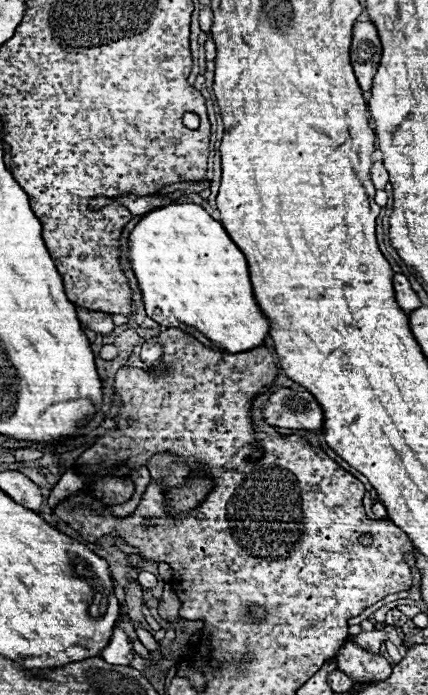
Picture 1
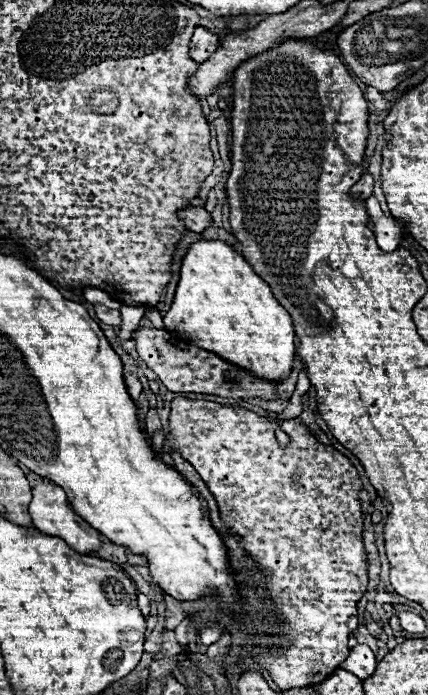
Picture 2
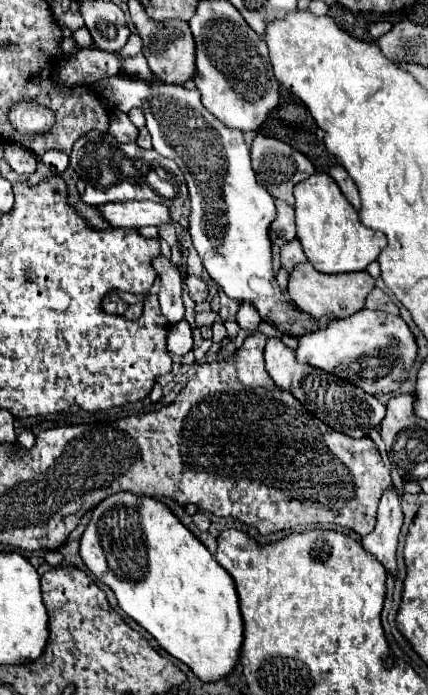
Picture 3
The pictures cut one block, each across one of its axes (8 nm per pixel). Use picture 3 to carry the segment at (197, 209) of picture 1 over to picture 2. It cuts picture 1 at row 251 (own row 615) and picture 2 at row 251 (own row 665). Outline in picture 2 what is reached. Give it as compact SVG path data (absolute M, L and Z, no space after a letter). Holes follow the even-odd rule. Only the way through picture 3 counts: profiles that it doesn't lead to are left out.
M198 240L188 246L164 326L190 340L190 344L274 382L290 374L296 356L290 314L278 304L270 286L250 268L244 256L222 240Z

